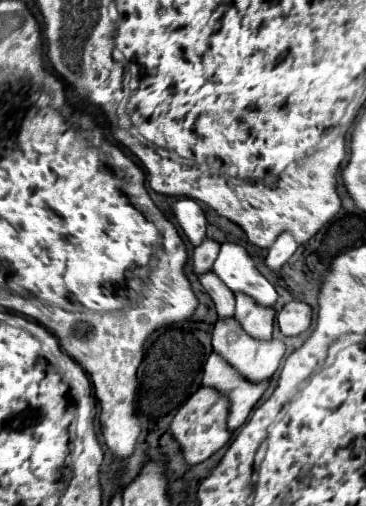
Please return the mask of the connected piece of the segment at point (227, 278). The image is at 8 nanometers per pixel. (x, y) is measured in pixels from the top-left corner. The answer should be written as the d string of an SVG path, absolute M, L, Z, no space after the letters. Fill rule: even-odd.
M224 242L212 270L232 292L244 292L264 306L272 306L278 300L274 284L256 270L252 256L240 244Z

